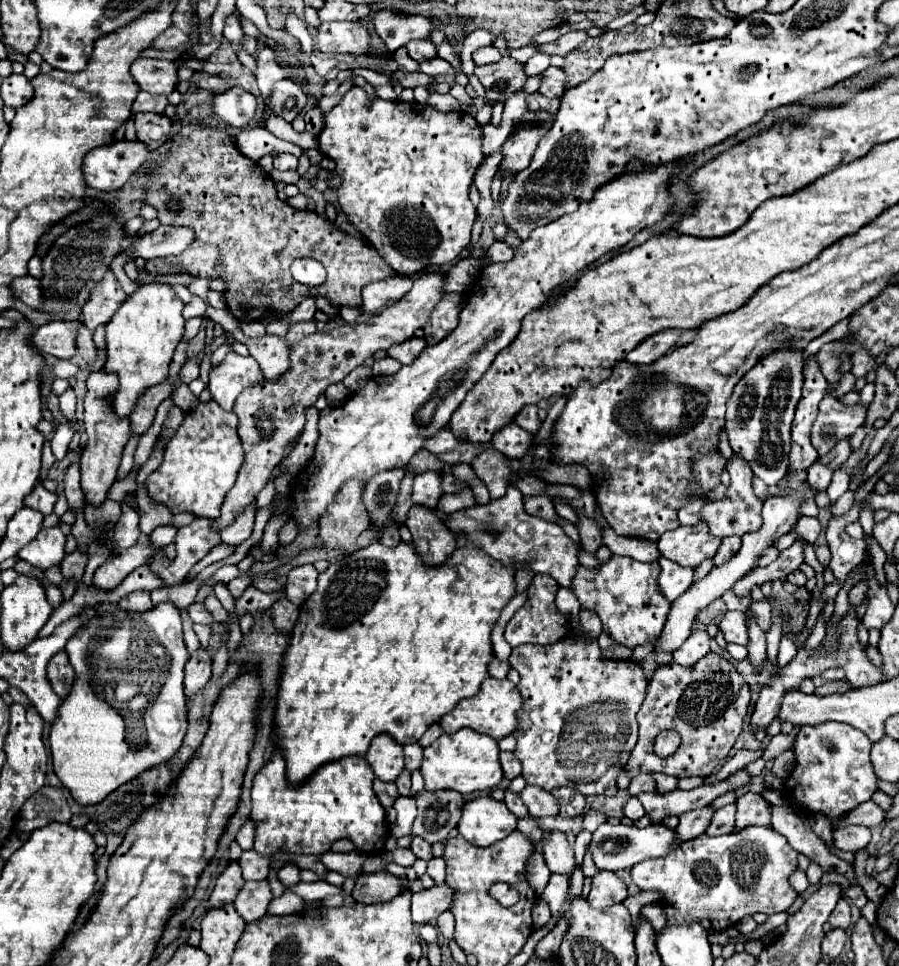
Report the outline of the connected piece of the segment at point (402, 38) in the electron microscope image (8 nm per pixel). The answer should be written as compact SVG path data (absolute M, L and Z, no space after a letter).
M379 11L373 17L375 29L383 43L387 45L387 51L393 53L399 47L407 45L413 39L429 39L431 37L431 21L419 15L405 17L397 15L393 11Z

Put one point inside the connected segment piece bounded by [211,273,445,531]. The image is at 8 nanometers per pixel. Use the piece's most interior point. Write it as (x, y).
(270, 413)

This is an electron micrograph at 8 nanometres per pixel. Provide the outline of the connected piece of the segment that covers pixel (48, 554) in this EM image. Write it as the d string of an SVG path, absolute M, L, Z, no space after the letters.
M59 527L41 529L35 535L35 539L31 539L23 547L23 551L19 551L19 557L23 557L37 569L49 569L61 563L61 559L65 557L63 547L65 547L65 535L61 533Z

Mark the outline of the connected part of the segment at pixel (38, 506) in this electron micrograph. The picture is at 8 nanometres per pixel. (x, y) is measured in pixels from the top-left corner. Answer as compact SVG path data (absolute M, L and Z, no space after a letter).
M37 483L35 489L33 489L33 493L25 499L25 505L31 507L31 509L35 509L35 511L41 511L43 515L49 515L49 513L53 513L55 501L57 501L57 495L49 493L41 483Z

